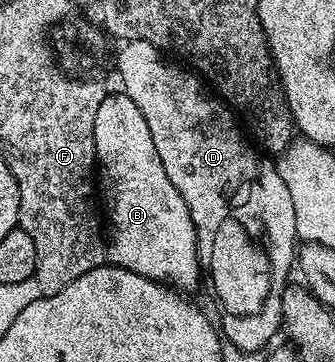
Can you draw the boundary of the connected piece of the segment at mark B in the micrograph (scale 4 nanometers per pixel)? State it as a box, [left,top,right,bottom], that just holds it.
[95,91,203,291]

